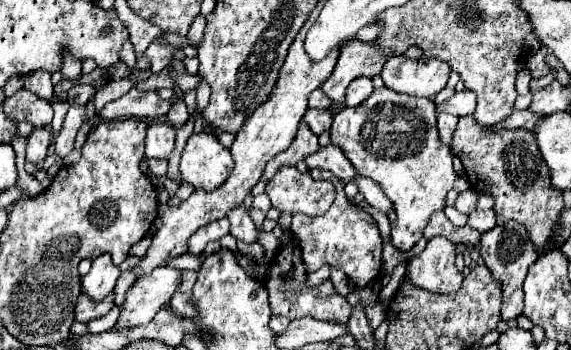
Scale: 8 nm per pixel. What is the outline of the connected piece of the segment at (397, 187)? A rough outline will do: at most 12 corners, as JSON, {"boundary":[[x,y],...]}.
{"boundary":[[376,89],[330,141],[412,249],[458,179],[434,101]]}

